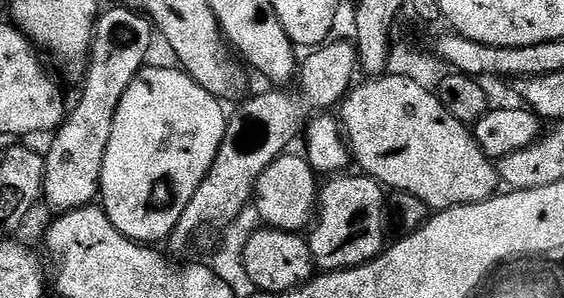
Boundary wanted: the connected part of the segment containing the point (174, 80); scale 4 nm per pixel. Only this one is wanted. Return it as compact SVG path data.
M145 66L130 81L130 89L122 93L118 113L110 129L110 145L106 145L106 157L102 161L99 202L116 227L119 234L125 235L133 243L141 245L160 245L165 242L166 231L178 225L190 197L202 185L208 176L210 165L222 145L224 125L226 122L225 104L210 94L202 85L195 83L179 66L152 67Z

